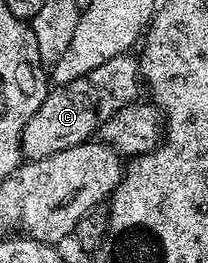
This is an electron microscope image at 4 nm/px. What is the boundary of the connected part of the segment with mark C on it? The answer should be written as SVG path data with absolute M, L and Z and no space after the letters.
M132 54L110 58L106 62L102 62L102 66L94 66L94 70L90 70L86 76L79 76L74 82L53 87L42 102L42 106L38 106L38 114L34 114L34 118L30 118L30 122L26 122L26 126L22 130L20 150L23 159L30 161L50 158L50 154L70 150L70 146L89 143L99 133L100 127L115 112L122 110L128 104L137 103L139 96L136 95L139 94L140 88L142 92L140 66L137 57Z

